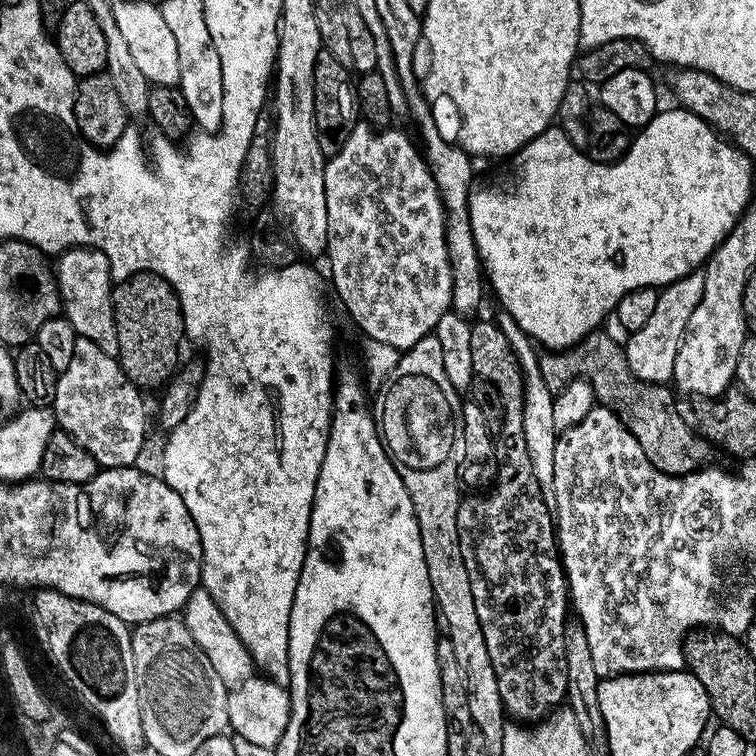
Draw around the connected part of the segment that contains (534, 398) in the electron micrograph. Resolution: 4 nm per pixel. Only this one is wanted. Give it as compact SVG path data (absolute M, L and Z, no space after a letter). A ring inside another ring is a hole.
M505 311L499 313L498 323L502 334L506 334L508 344L520 364L520 373L524 376L524 409L522 410L522 434L526 438L526 454L530 454L530 466L534 478L538 478L540 492L549 506L554 505L554 446L558 435L554 426L554 402L556 397L546 386L546 378L542 378L540 356L537 345L531 336L528 336L514 318ZM537 351L537 352L536 352Z

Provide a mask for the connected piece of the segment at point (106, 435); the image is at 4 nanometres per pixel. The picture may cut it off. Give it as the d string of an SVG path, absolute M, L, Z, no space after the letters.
M78 338L74 342L67 368L57 375L55 398L52 400L53 419L57 427L78 442L94 458L99 467L133 467L144 446L146 436L146 410L143 393L121 370L119 361L104 350L101 343Z

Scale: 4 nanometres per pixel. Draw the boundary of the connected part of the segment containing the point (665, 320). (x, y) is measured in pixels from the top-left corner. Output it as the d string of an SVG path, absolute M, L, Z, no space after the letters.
M697 270L678 278L672 284L659 289L658 306L650 313L650 319L642 326L642 330L631 333L624 345L626 362L630 362L630 370L640 380L651 384L668 384L674 374L674 358L678 358L678 350L686 334L690 314L698 307L703 294L704 272Z

